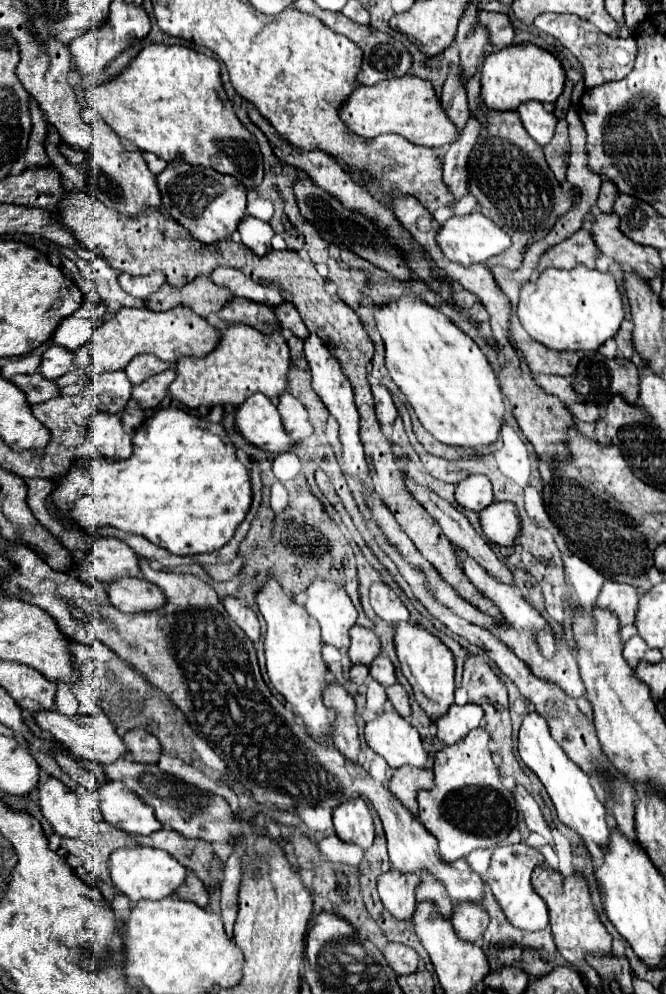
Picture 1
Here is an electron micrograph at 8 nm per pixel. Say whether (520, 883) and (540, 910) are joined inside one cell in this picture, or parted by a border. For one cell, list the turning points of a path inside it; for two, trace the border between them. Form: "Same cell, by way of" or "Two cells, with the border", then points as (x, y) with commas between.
Same cell, by way of (527, 896)

